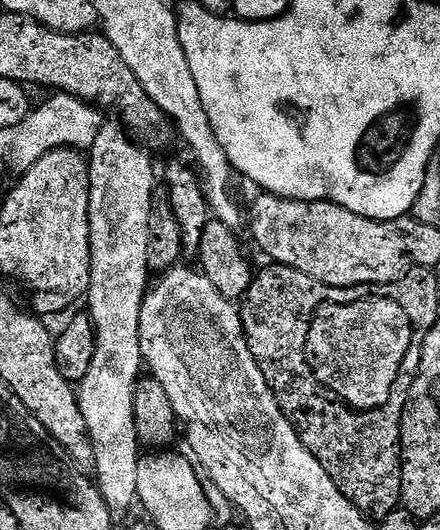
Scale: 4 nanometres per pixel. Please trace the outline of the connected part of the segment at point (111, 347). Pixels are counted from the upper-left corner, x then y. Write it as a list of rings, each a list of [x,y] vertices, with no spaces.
[[[102,123],[99,134],[95,134],[95,142],[87,149],[87,159],[89,162],[89,316],[93,319],[93,332],[97,335],[97,341],[92,341],[91,355],[84,375],[80,377],[76,385],[77,410],[81,414],[81,422],[85,426],[85,435],[91,445],[91,469],[97,475],[97,488],[101,491],[101,496],[113,508],[125,508],[137,499],[137,483],[135,474],[137,473],[137,461],[139,459],[139,441],[135,422],[133,418],[133,389],[139,383],[139,377],[143,372],[143,361],[141,359],[141,339],[139,338],[139,318],[141,317],[141,304],[145,301],[147,285],[151,280],[151,269],[149,267],[149,219],[153,216],[153,160],[141,148],[142,145],[120,123]]]

